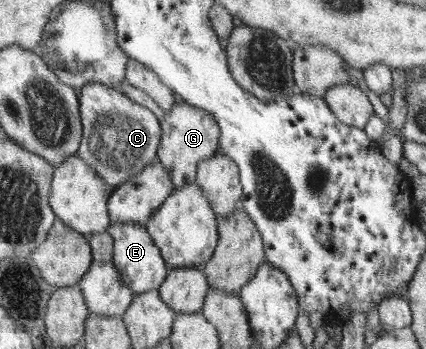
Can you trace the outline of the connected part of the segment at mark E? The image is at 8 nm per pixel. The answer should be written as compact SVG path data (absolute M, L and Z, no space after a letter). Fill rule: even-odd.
M112 223L108 228L109 234L115 240L114 263L122 273L124 281L133 289L133 292L144 293L161 288L169 271L167 262L162 256L161 249L149 234L148 228L137 223Z

